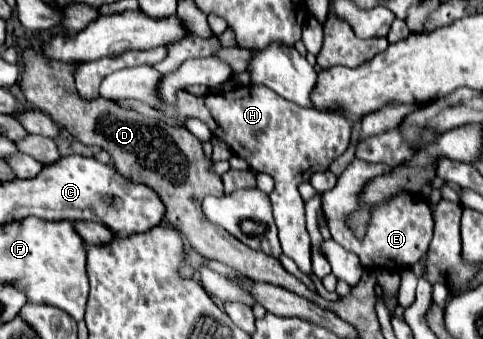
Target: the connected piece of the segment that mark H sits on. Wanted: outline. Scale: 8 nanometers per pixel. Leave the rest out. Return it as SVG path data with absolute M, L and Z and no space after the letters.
M237 85L235 91L224 94L197 96L179 93L179 105L159 109L167 117L187 119L197 117L205 123L211 133L223 139L233 153L243 157L253 171L267 173L275 181L275 191L269 193L273 205L275 225L283 253L289 255L303 273L311 273L311 239L305 229L305 207L297 191L297 185L309 181L311 173L327 171L331 161L337 159L349 145L351 123L337 113L325 113L317 109L305 109L287 99L275 95L269 87L259 85Z

